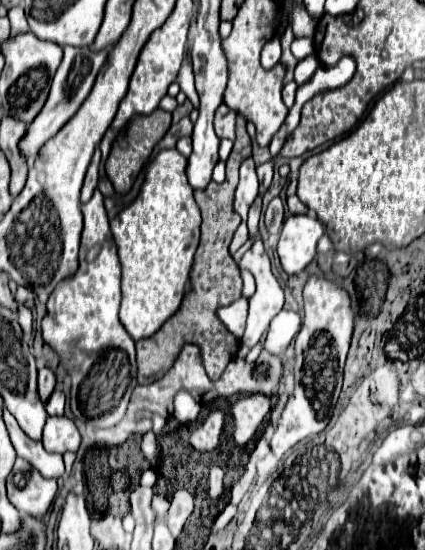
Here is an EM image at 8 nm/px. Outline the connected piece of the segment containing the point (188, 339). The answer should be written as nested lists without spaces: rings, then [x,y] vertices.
[[[237,115],[236,139],[233,151],[227,159],[225,183],[221,183],[221,185],[211,183],[209,189],[195,193],[195,201],[201,209],[203,223],[201,223],[199,247],[195,251],[193,267],[189,273],[191,291],[185,293],[183,303],[177,309],[177,313],[173,317],[169,317],[169,321],[165,321],[165,325],[161,325],[161,329],[155,335],[135,343],[137,367],[139,367],[137,369],[137,381],[139,383],[153,383],[155,379],[159,379],[163,375],[163,371],[167,371],[173,365],[177,353],[187,343],[197,345],[201,349],[203,367],[211,379],[221,377],[227,363],[235,357],[235,353],[239,349],[239,341],[221,323],[221,319],[217,317],[217,309],[231,305],[233,301],[237,301],[241,297],[241,273],[239,273],[239,267],[235,265],[233,257],[229,255],[229,243],[231,243],[235,229],[241,223],[241,217],[233,209],[233,193],[235,193],[237,183],[239,183],[239,165],[249,155],[251,155],[251,139],[245,131],[245,117]]]

